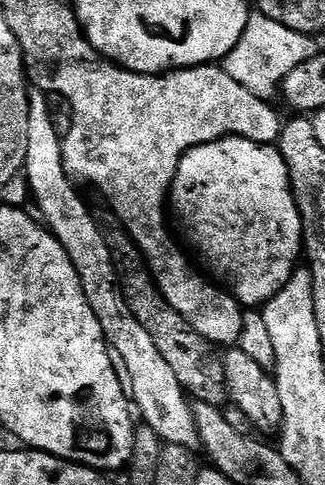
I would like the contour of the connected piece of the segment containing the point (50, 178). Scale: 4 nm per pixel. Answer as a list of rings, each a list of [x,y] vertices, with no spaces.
[[[37,89],[30,92],[30,108],[28,109],[28,153],[24,168],[24,179],[30,182],[30,191],[42,210],[41,218],[45,226],[60,241],[60,245],[68,253],[76,273],[80,277],[80,285],[84,289],[84,297],[88,305],[92,305],[92,313],[96,313],[96,321],[100,321],[100,329],[106,334],[106,342],[110,349],[116,349],[124,357],[125,368],[128,369],[132,381],[129,398],[142,414],[141,422],[145,426],[156,429],[163,444],[171,443],[191,449],[199,446],[198,430],[194,420],[194,409],[188,398],[186,388],[180,385],[176,373],[168,366],[168,361],[160,357],[160,349],[156,349],[152,337],[148,337],[148,329],[132,317],[132,309],[128,309],[128,301],[122,292],[117,266],[106,243],[103,228],[98,228],[92,212],[86,208],[84,200],[78,196],[75,180],[67,175],[62,163],[63,136],[52,129],[52,117],[48,113],[47,92]]]

